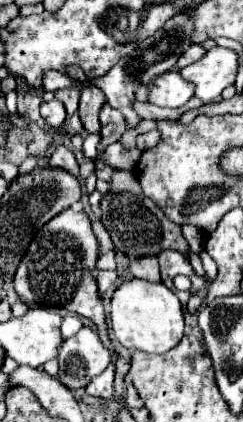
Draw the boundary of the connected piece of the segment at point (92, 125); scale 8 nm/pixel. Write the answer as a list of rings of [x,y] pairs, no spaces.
[[[96,86],[92,88],[86,88],[80,96],[80,108],[78,108],[78,114],[80,114],[80,120],[84,124],[84,130],[88,134],[100,134],[100,122],[98,122],[98,114],[100,114],[100,108],[102,104],[106,102],[104,98],[104,92],[98,90]]]

